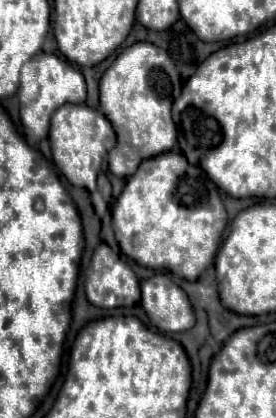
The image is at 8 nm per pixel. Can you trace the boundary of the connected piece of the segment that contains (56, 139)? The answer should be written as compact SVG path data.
M63 104L51 116L48 140L51 142L53 162L63 172L63 176L73 186L93 192L101 164L107 158L109 150L117 144L117 134L107 116L99 108L89 108L87 104Z

